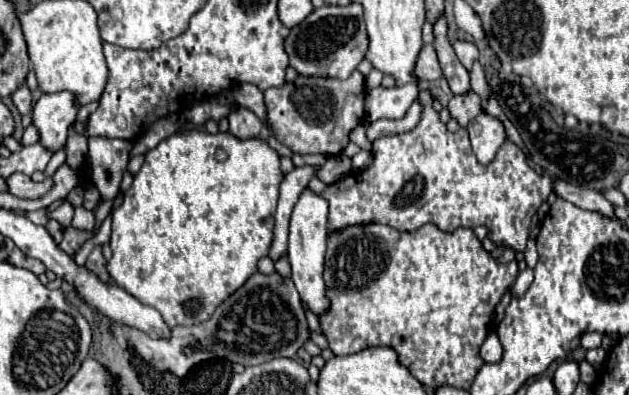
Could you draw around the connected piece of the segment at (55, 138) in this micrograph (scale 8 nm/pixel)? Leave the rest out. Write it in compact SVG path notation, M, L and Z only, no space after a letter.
M72 91L42 95L32 109L34 125L40 131L42 145L52 151L62 149L68 139L68 129L78 117L78 111L78 95Z

